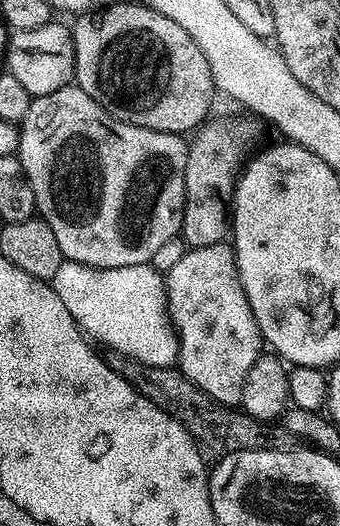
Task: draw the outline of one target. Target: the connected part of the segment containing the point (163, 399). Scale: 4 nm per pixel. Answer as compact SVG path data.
M112 352L106 354L105 360L109 367L113 367L113 371L117 371L117 375L124 377L138 393L145 395L149 403L161 407L170 417L177 419L177 423L181 423L181 427L185 427L185 431L189 431L208 454L209 452L222 455L237 451L289 451L300 448L299 437L285 431L281 423L258 421L253 415L243 412L242 408L223 405L205 391L201 391L201 387L197 387L186 375L180 373L178 368L153 367Z

